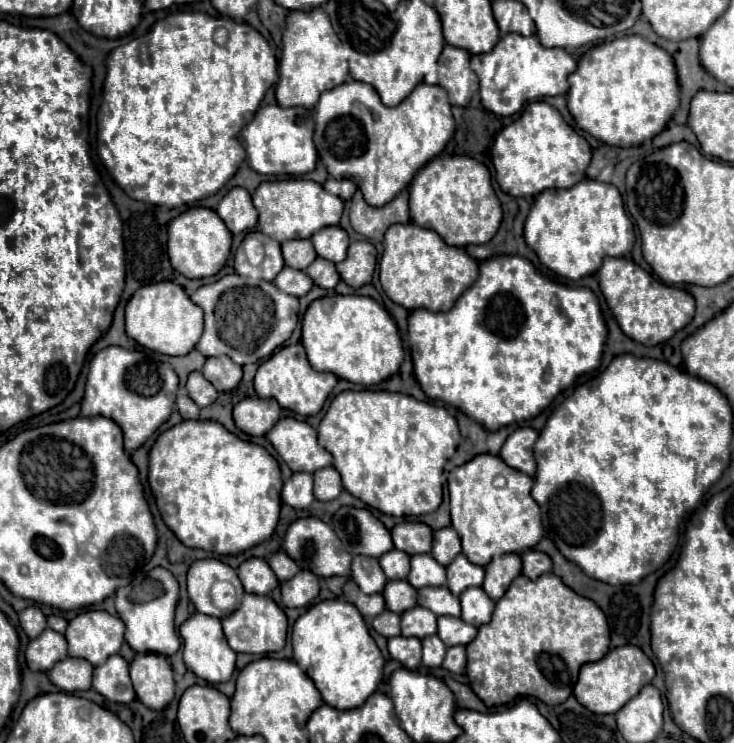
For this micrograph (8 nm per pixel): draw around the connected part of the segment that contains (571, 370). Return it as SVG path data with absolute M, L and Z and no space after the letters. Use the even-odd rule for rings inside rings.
M499 255L479 265L479 279L447 313L415 309L409 315L409 345L415 379L427 397L461 409L487 431L537 417L583 373L601 367L607 339L597 297L587 287L567 287L535 271L531 261Z

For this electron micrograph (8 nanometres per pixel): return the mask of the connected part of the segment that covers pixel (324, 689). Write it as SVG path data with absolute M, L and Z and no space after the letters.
M319 601L311 605L293 625L291 633L293 641L293 661L313 679L315 687L319 689L323 701L327 705L333 705L333 709L355 709L357 705L363 705L371 693L375 693L377 685L381 683L383 675L383 655L375 641L369 635L369 629L357 613L357 607L347 601Z

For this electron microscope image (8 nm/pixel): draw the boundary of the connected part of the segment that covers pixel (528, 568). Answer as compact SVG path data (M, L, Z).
M529 549L529 551L521 553L521 561L523 561L523 575L529 579L537 579L545 573L551 573L551 569L553 569L549 557L541 551Z

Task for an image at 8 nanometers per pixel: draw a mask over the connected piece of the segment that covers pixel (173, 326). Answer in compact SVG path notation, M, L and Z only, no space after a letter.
M161 281L157 285L145 285L135 291L125 307L125 331L141 347L163 355L187 355L203 333L203 313L195 305L181 285L173 281Z

